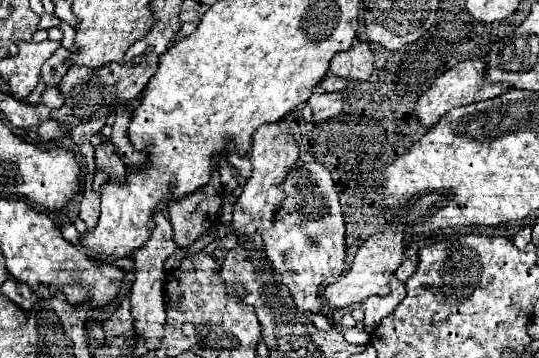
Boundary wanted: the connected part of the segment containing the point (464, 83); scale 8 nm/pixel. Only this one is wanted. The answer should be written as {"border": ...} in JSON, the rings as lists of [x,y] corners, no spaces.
{"border":[[[474,58],[474,60],[464,60],[460,64],[456,64],[452,70],[444,72],[442,76],[438,76],[438,80],[432,84],[432,88],[420,96],[420,100],[416,102],[416,116],[420,120],[420,124],[424,128],[434,126],[444,114],[448,114],[452,108],[456,106],[468,106],[472,102],[482,102],[482,100],[490,100],[496,98],[504,92],[508,92],[508,84],[496,84],[496,82],[488,82],[484,80],[484,60],[482,58]]]}

